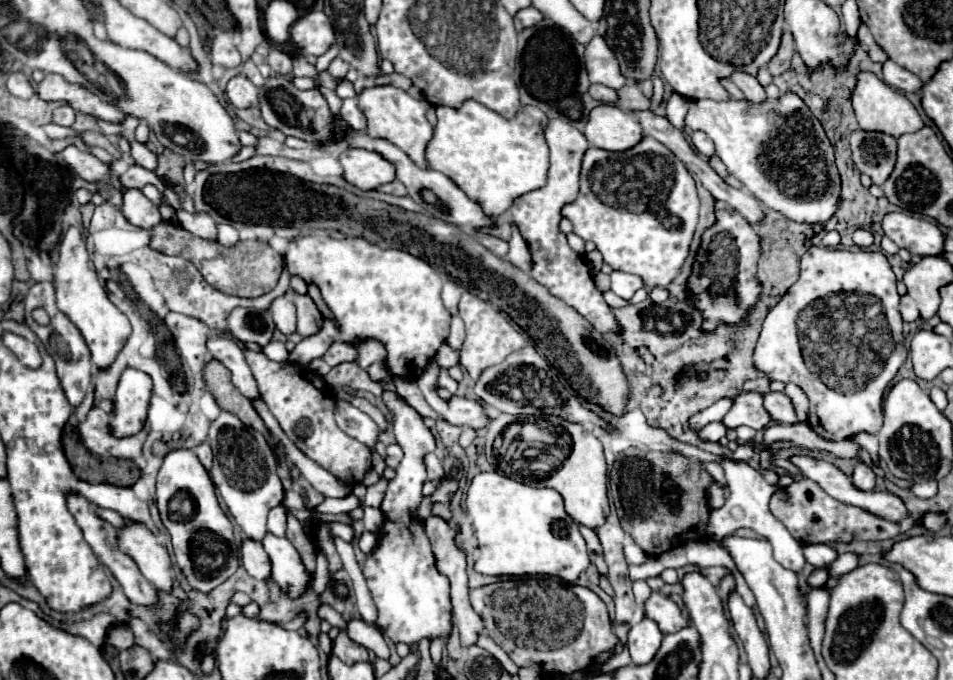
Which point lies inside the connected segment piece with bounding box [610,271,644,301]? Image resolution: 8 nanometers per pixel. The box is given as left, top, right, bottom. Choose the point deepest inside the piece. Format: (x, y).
(630, 283)

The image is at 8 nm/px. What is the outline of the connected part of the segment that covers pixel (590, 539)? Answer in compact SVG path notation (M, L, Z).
M580 527L580 533L582 533L582 537L586 539L588 549L590 549L592 553L596 553L596 555L602 555L602 545L600 545L600 541L598 541L598 535L596 535L592 529L588 529L588 527Z

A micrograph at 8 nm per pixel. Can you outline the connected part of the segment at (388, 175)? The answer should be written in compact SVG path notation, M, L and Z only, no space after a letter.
M348 149L340 155L340 165L344 169L342 177L362 191L372 191L394 179L394 165L374 151Z

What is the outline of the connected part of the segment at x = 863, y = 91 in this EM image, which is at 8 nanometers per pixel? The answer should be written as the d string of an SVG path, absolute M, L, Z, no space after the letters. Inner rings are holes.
M872 73L858 75L858 85L852 93L852 105L854 105L856 119L858 119L858 125L862 131L880 131L880 133L886 133L892 137L900 137L904 133L916 133L924 125L918 111L914 109L914 105L904 95L900 95L898 91L888 87L884 81L880 81Z

